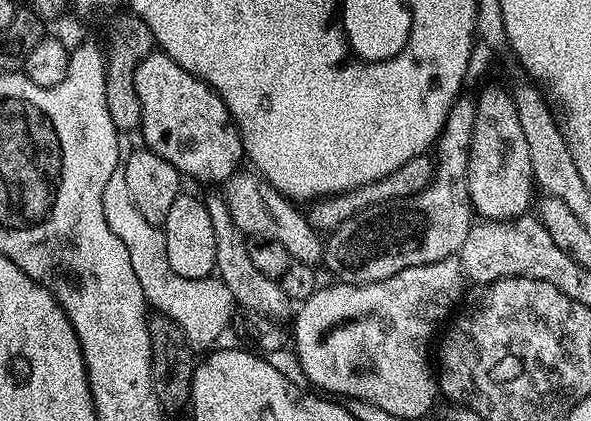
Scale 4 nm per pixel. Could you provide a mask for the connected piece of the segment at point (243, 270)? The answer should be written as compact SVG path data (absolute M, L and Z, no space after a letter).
M221 195L205 197L204 203L208 210L208 218L212 218L214 223L214 233L216 234L216 262L214 267L217 275L222 278L232 294L235 295L235 302L239 309L251 308L254 314L266 316L269 320L286 322L292 316L292 301L288 294L284 294L281 283L268 274L263 274L252 262L248 254L248 237L240 230L232 220L232 214L228 214L228 206Z

